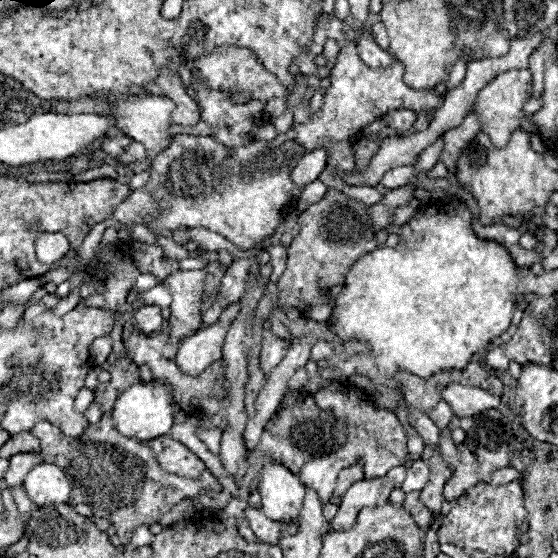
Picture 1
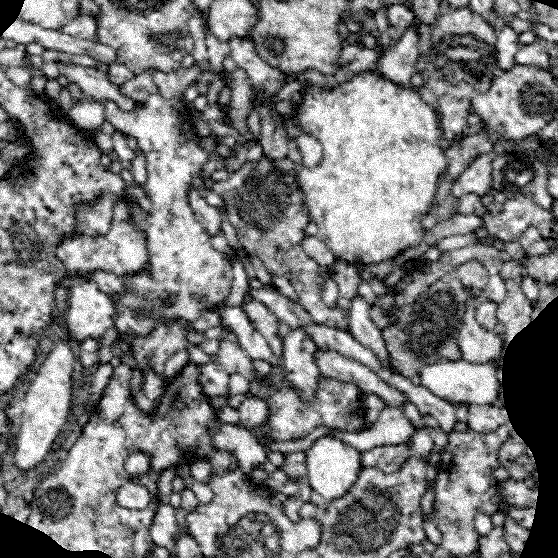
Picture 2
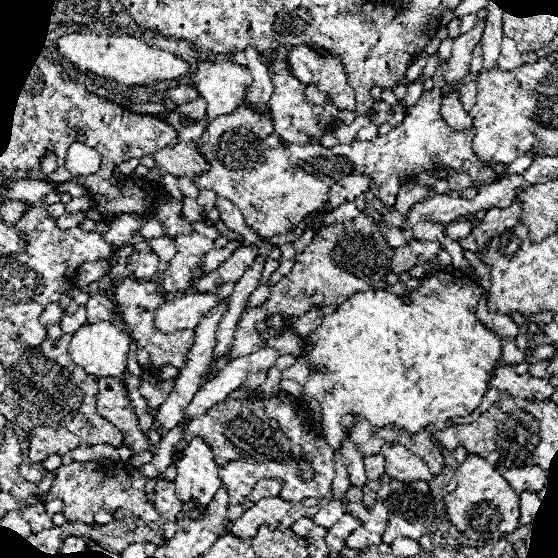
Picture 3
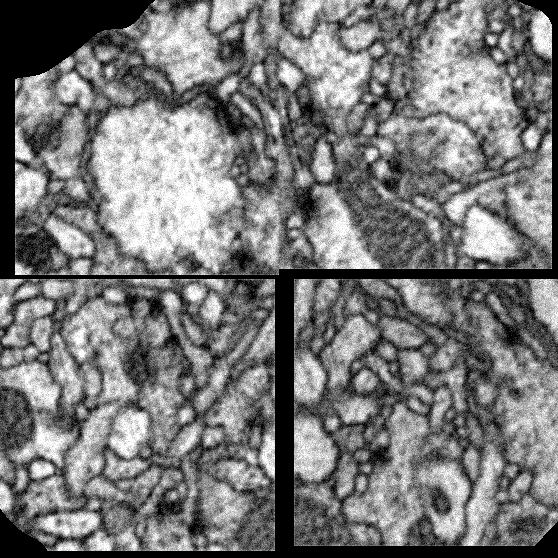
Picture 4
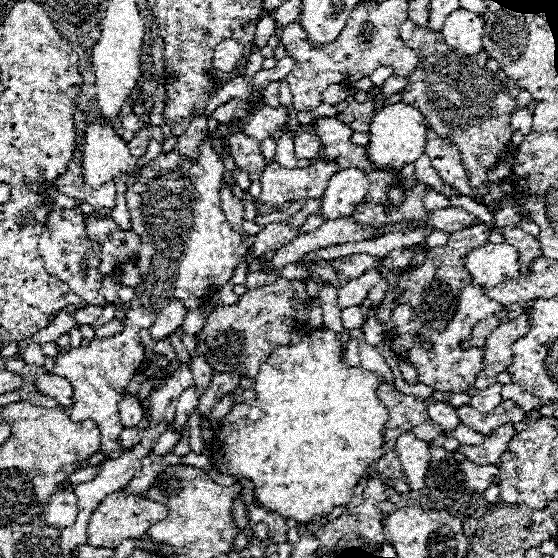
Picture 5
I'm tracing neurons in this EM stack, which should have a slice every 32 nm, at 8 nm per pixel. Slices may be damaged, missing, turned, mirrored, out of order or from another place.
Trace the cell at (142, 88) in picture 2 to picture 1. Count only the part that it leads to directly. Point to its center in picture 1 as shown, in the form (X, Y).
(369, 50)

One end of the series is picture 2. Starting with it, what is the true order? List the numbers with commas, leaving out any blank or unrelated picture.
2, 3, 1, 5, 4

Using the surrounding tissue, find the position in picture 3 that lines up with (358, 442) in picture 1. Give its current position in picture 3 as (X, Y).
(288, 460)

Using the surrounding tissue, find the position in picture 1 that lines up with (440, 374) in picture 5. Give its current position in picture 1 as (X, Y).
(387, 432)

